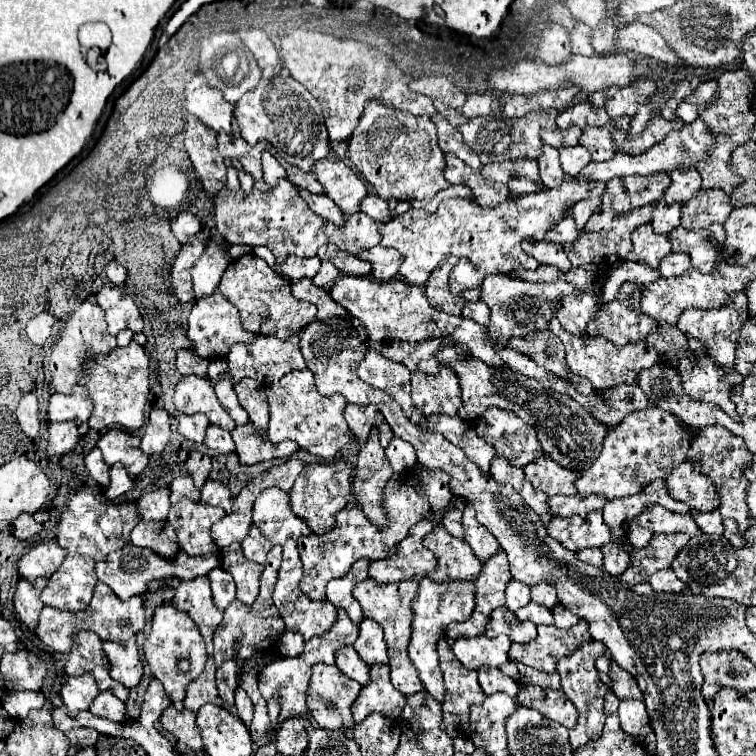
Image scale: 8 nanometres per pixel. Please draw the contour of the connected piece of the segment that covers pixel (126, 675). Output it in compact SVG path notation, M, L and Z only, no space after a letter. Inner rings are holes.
M127 640L125 644L119 642L105 642L103 650L111 662L111 676L113 680L121 682L127 688L135 688L143 678L143 664L139 658L139 650L135 640Z

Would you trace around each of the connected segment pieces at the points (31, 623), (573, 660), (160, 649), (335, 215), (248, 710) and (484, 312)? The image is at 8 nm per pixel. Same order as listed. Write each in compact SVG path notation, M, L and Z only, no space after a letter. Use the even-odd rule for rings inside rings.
M19 580L19 584L17 584L15 596L13 596L13 606L15 606L17 618L29 630L37 628L37 620L39 620L39 614L41 614L41 608L43 608L39 594L45 588L45 584L47 584L45 580L37 580L35 584L29 584L27 580Z
M597 640L585 642L581 644L573 654L561 658L557 662L557 672L561 676L561 686L563 692L569 696L569 700L573 700L575 708L579 710L579 722L575 728L569 730L569 742L573 746L573 750L577 750L579 746L585 746L591 740L597 740L601 736L603 724L605 724L605 712L603 712L603 696L607 692L607 686L599 680L599 672L595 668L595 660L605 652L605 646Z
M161 604L161 606L157 606L155 612L153 612L153 620L151 620L151 632L143 640L143 654L145 654L145 660L147 660L147 664L151 668L151 674L157 680L163 682L165 692L173 700L173 706L177 710L183 710L185 690L187 690L189 682L193 682L195 676L199 676L203 672L205 662L207 662L205 642L201 640L201 634L197 632L195 622L185 612L177 610L173 604ZM183 658L193 658L193 670L179 672L177 664Z
M299 188L301 198L307 202L307 206L321 218L333 220L333 224L343 224L343 212L335 206L335 202L323 194L311 194L309 190Z
M237 688L237 692L235 692L235 706L237 706L239 718L249 726L251 724L251 718L253 718L253 702L247 696L247 692L241 690L241 688Z
M479 300L479 302L467 302L461 315L486 327L489 323L491 312L489 312L487 304L483 300Z

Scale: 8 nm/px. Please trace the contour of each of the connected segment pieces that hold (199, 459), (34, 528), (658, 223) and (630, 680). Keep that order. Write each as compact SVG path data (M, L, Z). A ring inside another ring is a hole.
M191 450L185 466L187 466L189 476L195 480L197 488L201 488L205 484L205 480L209 478L209 472L211 472L211 460L209 460L209 456L201 454L199 450Z
M21 514L15 522L13 522L13 526L11 526L11 532L13 532L13 536L15 538L19 538L19 540L27 540L27 538L31 538L31 536L35 536L37 532L41 532L41 524L39 522L35 522L35 518L31 516L31 514Z
M663 198L653 208L653 230L657 234L669 234L681 222L681 202L667 204Z
M611 662L611 670L609 670L609 676L613 678L613 692L619 696L619 694L631 694L631 688L635 688L637 692L633 694L633 698L641 698L643 694L641 694L641 690L639 690L639 686L637 686L637 682L635 682L635 678L633 678L633 674L629 674L629 672L625 672L619 664L615 664L615 662Z

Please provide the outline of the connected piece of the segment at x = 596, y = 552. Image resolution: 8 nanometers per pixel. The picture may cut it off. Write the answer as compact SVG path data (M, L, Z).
M585 548L585 550L579 550L577 554L575 554L581 562L587 562L587 564L591 564L591 566L601 566L601 550L599 548Z

